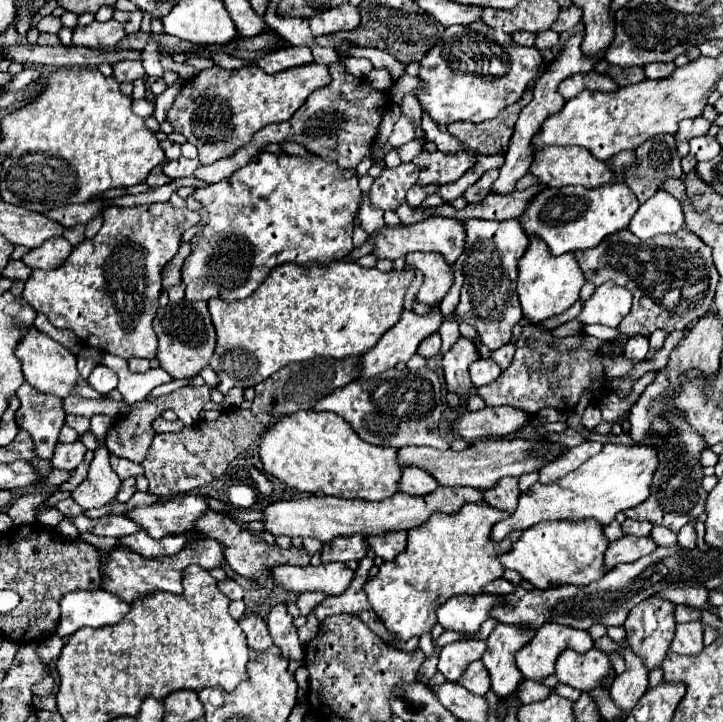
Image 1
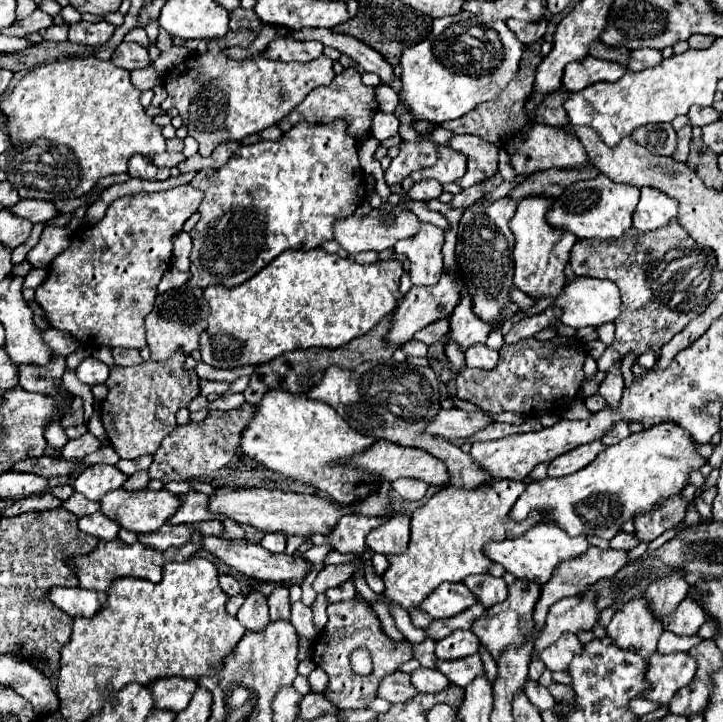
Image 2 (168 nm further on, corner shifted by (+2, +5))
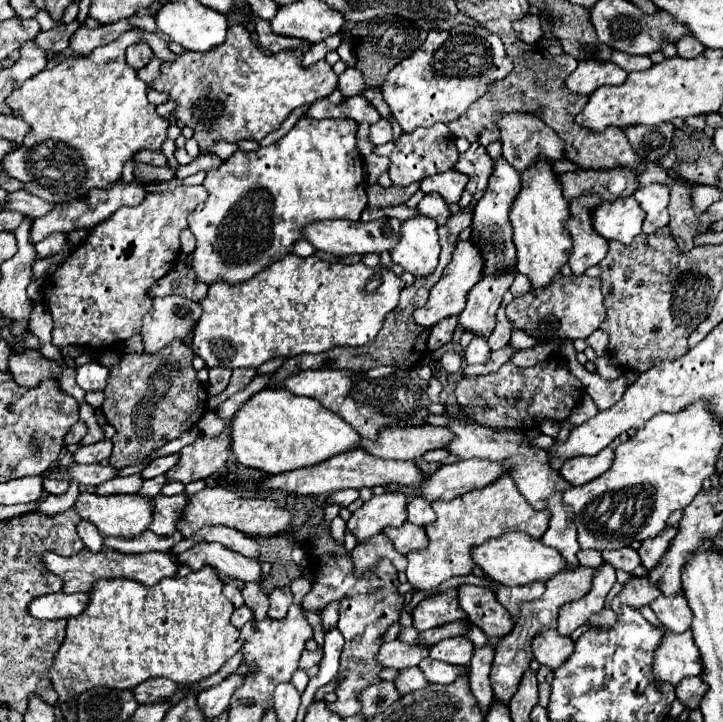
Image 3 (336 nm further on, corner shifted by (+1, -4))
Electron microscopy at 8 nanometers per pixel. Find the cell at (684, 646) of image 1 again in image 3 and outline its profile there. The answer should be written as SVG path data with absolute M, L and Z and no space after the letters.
M660 594L650 608L654 610L654 614L658 616L658 620L672 632L686 632L690 630L692 624L692 610L688 608L686 600L682 594L674 594L674 596L664 596Z

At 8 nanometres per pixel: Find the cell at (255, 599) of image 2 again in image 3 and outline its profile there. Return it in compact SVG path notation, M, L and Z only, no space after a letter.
M246 582L242 588L242 596L246 600L246 606L252 608L256 620L264 620L268 612L268 596L262 592L258 582Z

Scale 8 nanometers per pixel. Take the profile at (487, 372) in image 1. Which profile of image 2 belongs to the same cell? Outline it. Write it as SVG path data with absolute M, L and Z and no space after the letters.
M475 345L475 347L469 347L465 351L465 363L467 367L475 367L475 369L495 369L497 367L497 361L499 361L499 355L497 351L489 349L487 345Z

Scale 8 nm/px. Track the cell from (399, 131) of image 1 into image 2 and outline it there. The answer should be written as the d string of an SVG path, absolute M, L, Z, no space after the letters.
M385 111L375 113L373 127L371 127L371 133L375 139L379 139L379 141L389 139L389 137L397 135L397 131L399 131L399 121L395 119L393 113L385 113Z

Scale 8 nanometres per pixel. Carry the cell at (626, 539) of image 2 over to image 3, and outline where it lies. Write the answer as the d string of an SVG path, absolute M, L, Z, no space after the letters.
M626 546L626 548L618 548L618 550L608 550L608 552L602 552L604 560L610 562L614 568L620 568L624 572L634 572L634 568L640 566L640 556L634 548Z

